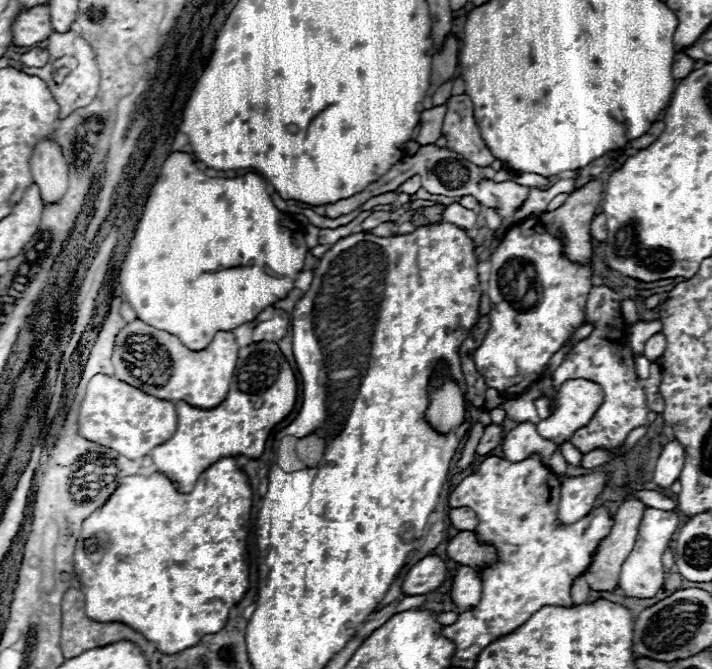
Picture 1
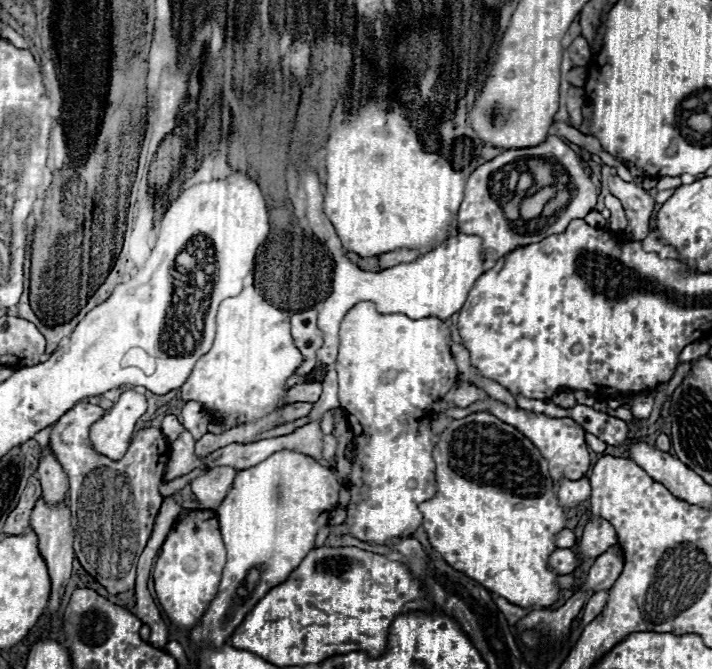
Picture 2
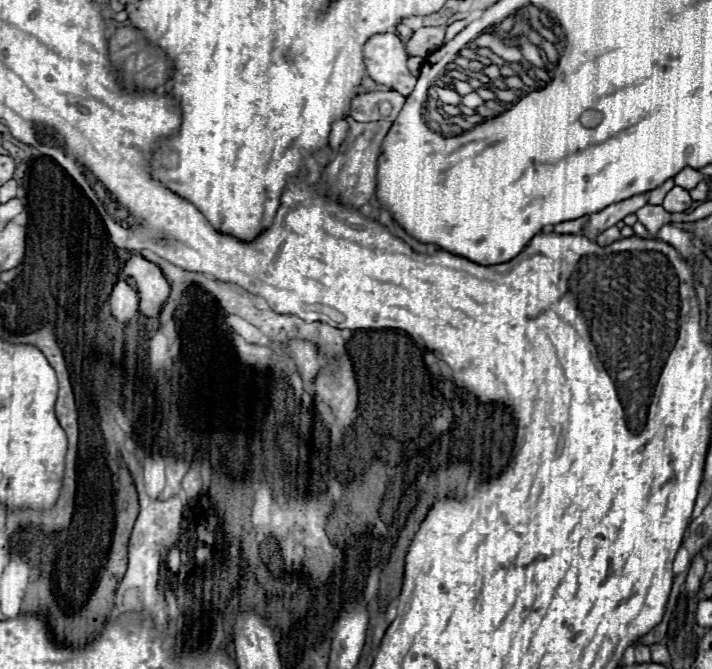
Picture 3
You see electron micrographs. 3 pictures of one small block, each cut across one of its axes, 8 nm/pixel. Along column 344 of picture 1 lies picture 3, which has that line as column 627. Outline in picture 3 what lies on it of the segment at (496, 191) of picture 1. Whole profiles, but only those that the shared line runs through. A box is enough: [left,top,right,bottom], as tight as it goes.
[582,192,648,234]

